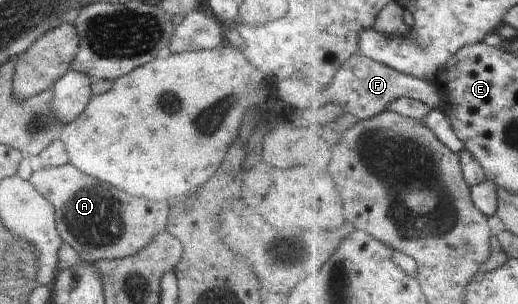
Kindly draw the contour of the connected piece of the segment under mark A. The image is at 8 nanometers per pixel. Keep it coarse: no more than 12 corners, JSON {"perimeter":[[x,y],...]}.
{"perimeter":[[72,164],[30,184],[81,260],[134,256],[169,205],[124,194]]}

